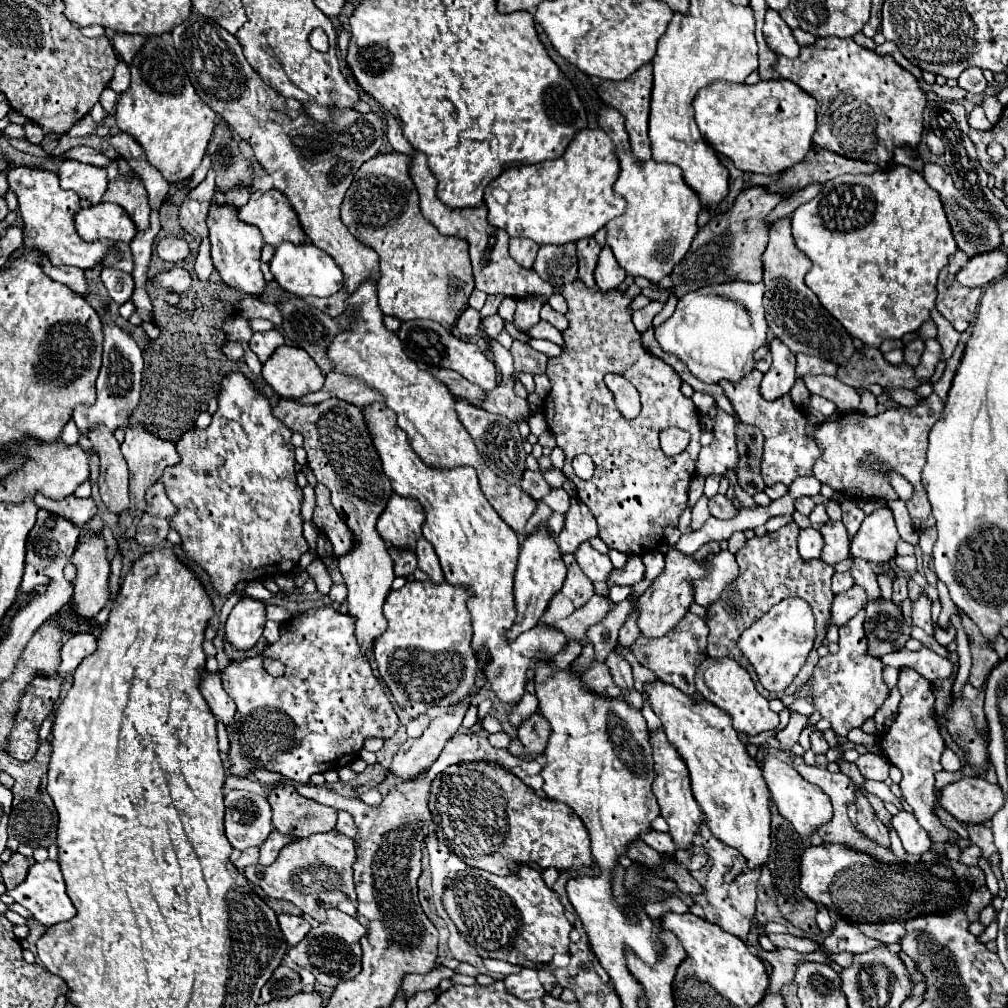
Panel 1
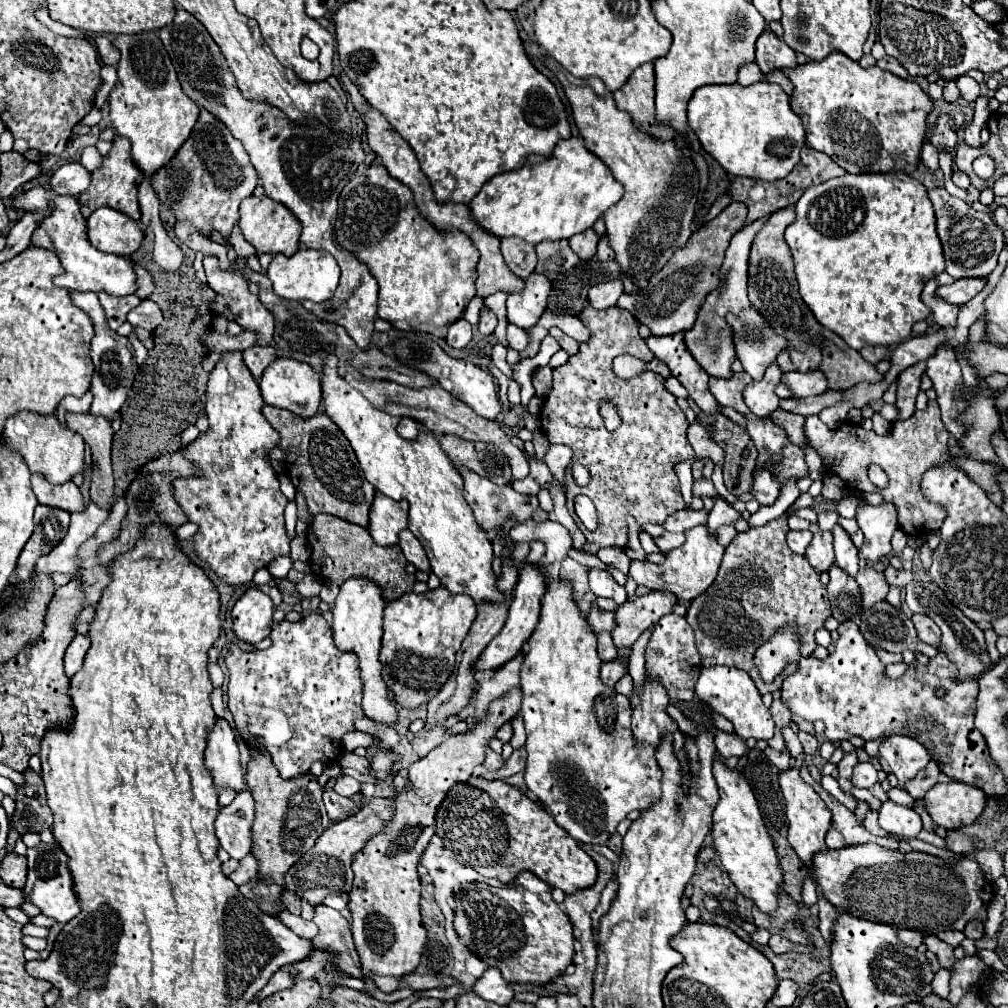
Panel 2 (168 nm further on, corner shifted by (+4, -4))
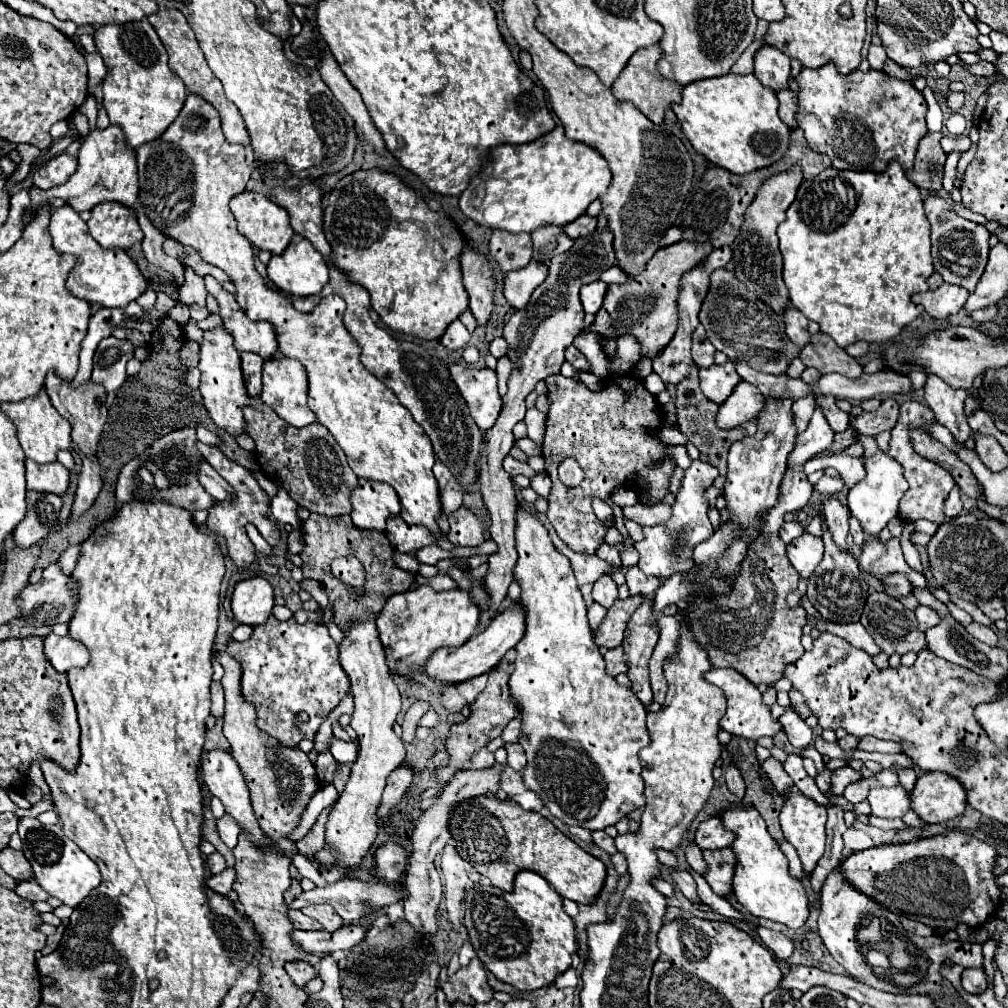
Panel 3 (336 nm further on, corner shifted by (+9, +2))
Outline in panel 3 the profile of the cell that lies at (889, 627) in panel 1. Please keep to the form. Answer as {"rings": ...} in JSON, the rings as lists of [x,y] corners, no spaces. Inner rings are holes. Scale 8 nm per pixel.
{"rings":[[[872,592],[868,596],[868,602],[864,606],[864,612],[862,612],[862,618],[860,618],[860,624],[870,632],[870,636],[874,638],[874,642],[878,644],[878,648],[892,656],[892,654],[906,654],[906,652],[920,652],[920,650],[926,650],[928,644],[926,644],[926,636],[924,632],[920,632],[918,628],[918,622],[916,622],[916,616],[912,610],[904,608],[900,604],[900,600],[896,598],[890,598],[888,594],[884,592]]]}

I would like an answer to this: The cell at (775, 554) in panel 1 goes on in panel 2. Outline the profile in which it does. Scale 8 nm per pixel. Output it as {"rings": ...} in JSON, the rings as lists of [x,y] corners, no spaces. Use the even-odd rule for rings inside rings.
{"rings":[[[781,516],[765,526],[749,528],[747,532],[737,534],[725,548],[715,582],[701,596],[691,600],[685,616],[695,632],[701,664],[725,664],[745,670],[761,694],[779,690],[785,678],[797,670],[797,664],[789,664],[773,684],[763,684],[753,664],[753,652],[759,644],[763,644],[783,624],[797,622],[801,628],[801,652],[811,656],[817,648],[815,632],[825,626],[827,618],[833,616],[831,604],[827,602],[827,586],[821,582],[819,572],[807,562],[805,556],[791,554],[785,542],[787,532],[787,516]]]}

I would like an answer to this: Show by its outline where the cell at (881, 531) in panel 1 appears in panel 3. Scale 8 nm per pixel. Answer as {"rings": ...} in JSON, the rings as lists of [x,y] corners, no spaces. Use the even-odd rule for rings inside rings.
{"rings":[[[878,450],[874,456],[866,456],[864,458],[864,468],[866,468],[864,480],[854,484],[848,492],[848,508],[850,508],[852,516],[858,518],[858,522],[862,524],[866,534],[878,536],[878,532],[894,516],[898,516],[898,504],[900,504],[900,498],[904,496],[908,484],[906,484],[902,466],[892,456],[888,456],[886,452]]]}

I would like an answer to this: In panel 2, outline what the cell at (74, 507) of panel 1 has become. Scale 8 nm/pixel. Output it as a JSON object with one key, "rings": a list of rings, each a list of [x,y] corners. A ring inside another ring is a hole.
{"rings":[[[35,474],[35,476],[31,476],[31,486],[33,486],[33,492],[35,492],[39,504],[43,504],[43,506],[59,508],[59,510],[65,510],[69,514],[83,512],[83,508],[85,508],[81,492],[73,482],[53,486],[45,478]]]}

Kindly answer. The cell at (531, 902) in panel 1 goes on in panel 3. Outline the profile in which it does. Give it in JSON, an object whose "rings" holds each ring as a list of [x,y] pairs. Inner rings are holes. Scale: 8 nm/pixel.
{"rings":[[[522,870],[516,874],[514,892],[502,892],[494,886],[478,886],[468,892],[464,926],[468,928],[470,942],[476,950],[476,956],[482,960],[484,968],[492,972],[500,982],[514,986],[516,990],[530,992],[554,984],[556,976],[566,972],[572,966],[572,956],[576,954],[576,928],[574,920],[564,912],[562,898],[558,892],[538,874]]]}

